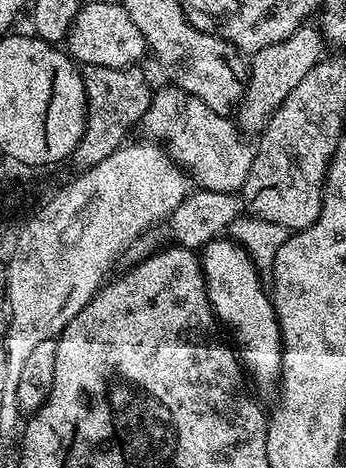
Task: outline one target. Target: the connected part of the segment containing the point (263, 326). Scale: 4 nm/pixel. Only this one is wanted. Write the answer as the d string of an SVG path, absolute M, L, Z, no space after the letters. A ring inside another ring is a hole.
M212 238L201 249L203 278L207 282L207 297L211 310L215 313L220 325L228 324L235 331L234 343L241 353L246 371L259 380L271 380L280 375L283 367L283 336L279 333L279 317L275 315L275 306L268 289L263 289L260 273L251 262L251 257L242 246L230 238Z

